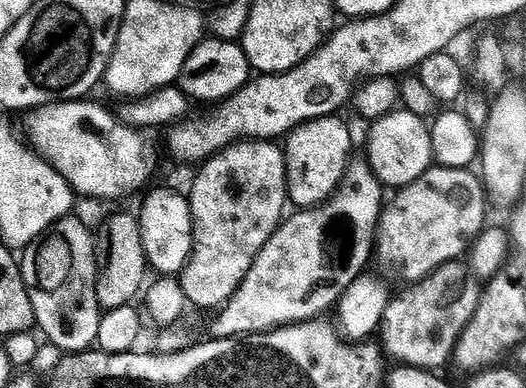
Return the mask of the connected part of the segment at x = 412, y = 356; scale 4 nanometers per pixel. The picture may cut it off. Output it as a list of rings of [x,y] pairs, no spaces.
[[[455,261],[440,265],[428,277],[418,283],[409,284],[405,288],[407,291],[402,291],[399,295],[397,292],[387,305],[380,328],[380,343],[385,354],[389,358],[391,355],[395,364],[419,367],[425,371],[437,372],[442,369],[438,367],[449,364],[454,354],[454,346],[458,344],[459,337],[464,333],[468,321],[472,321],[474,310],[478,307],[479,296],[476,291],[474,295],[473,283],[476,283],[476,279],[471,268],[465,262]]]

